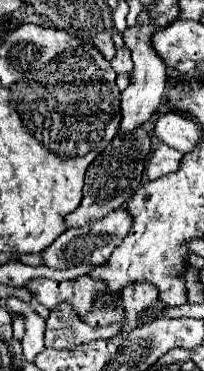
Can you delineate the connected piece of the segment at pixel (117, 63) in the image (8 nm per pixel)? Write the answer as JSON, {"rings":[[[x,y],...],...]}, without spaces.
{"rings":[[[115,31],[115,33],[111,35],[111,39],[113,39],[113,43],[115,43],[115,57],[111,59],[111,67],[113,67],[117,73],[131,73],[133,61],[131,61],[129,49],[127,49],[125,43],[123,43],[121,33]]]}

